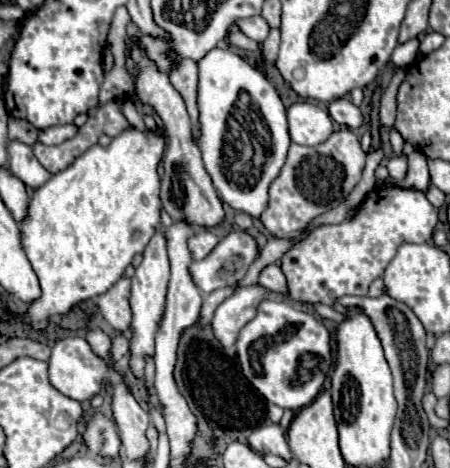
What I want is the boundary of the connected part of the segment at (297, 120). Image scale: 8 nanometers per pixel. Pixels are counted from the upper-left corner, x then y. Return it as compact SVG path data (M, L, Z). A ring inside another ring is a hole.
M297 102L287 110L289 136L295 144L317 146L333 134L333 122L325 110L311 102Z

